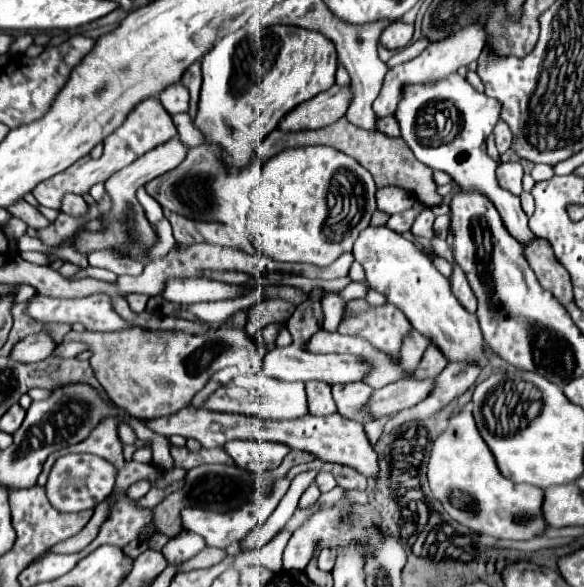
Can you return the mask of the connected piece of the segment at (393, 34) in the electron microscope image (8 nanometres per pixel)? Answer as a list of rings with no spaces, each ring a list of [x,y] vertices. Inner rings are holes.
[[[395,21],[383,29],[379,43],[387,49],[403,49],[405,45],[409,45],[411,37],[413,37],[413,25],[403,23],[403,21]]]

